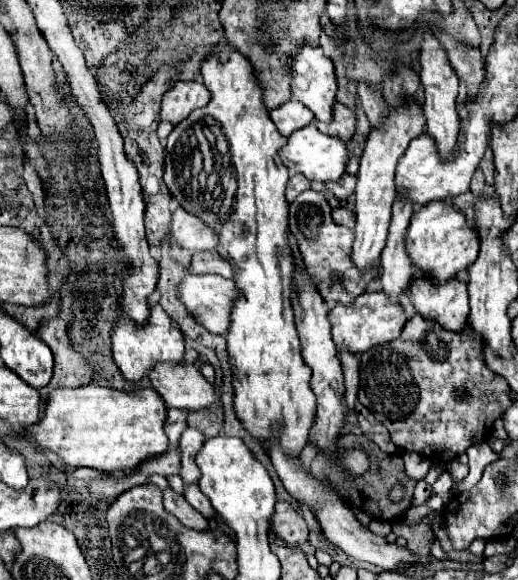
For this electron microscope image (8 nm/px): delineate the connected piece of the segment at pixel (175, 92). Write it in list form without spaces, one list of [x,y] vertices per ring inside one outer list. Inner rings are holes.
[[[179,81],[165,95],[161,103],[161,119],[169,119],[173,125],[183,121],[193,109],[207,105],[211,93],[199,81]]]

